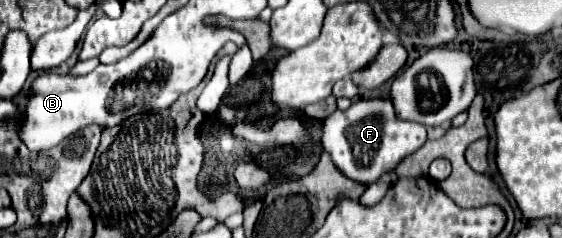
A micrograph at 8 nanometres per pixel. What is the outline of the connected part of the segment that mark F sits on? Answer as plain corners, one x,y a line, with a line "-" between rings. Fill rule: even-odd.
356,99
346,111
336,109
330,117
326,117
320,143
322,149
332,155
332,161
336,167
340,167
340,171
344,171
344,175
370,185
384,173
394,173
400,159
426,143
426,127
422,123
398,119
392,99

